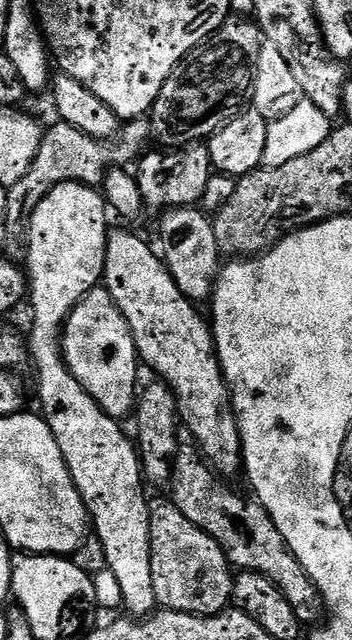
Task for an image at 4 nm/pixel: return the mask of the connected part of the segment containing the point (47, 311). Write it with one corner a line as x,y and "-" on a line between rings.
65,181
52,187
52,191
48,191
44,199
40,199
36,211
32,211
28,248
24,254
24,265
28,270
28,305
34,308
34,322
30,325
30,333
28,332
28,357
32,365
34,361
34,369
38,372
38,401
42,404
40,415
48,423
60,447
60,455
64,455
64,463
84,499
93,532
106,556
105,568
110,569
120,583
125,612
135,619
141,619
155,612
158,605
152,591
150,501
142,490
142,463
138,459
135,442
126,438
125,431
118,426
121,424
109,417
96,403
96,399
92,399
92,395
84,391
76,375
72,375
72,371
66,366
60,344
60,334
67,315
93,289
99,288
106,272
106,213
108,214
108,206
105,196
95,186
82,185
79,181

